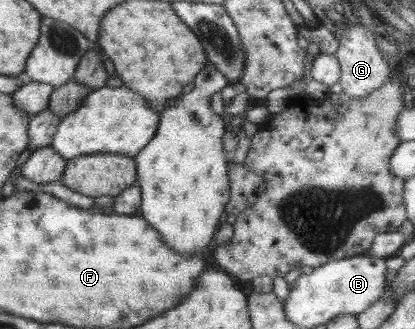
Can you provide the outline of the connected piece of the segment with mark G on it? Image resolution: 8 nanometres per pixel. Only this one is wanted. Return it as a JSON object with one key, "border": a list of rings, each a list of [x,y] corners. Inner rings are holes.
{"border":[[[348,23],[339,40],[339,47],[334,55],[340,64],[340,79],[338,80],[343,89],[342,94],[360,98],[375,90],[378,90],[385,79],[390,78],[389,64],[383,53],[377,48],[377,40],[374,34],[363,24]]]}

